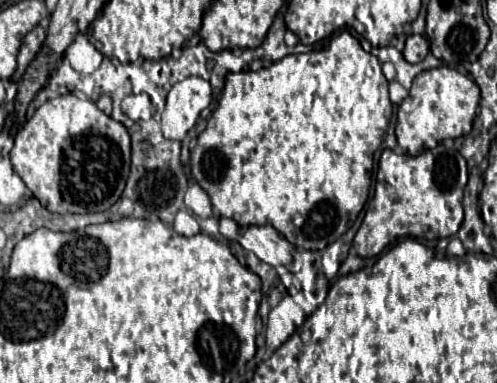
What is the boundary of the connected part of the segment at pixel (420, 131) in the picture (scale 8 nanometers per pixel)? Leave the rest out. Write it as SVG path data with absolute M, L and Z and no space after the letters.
M448 66L420 72L412 82L408 98L398 108L395 128L398 146L404 154L416 156L424 150L434 148L446 138L458 138L468 134L472 130L479 102L480 88L470 76L460 74L458 70Z

